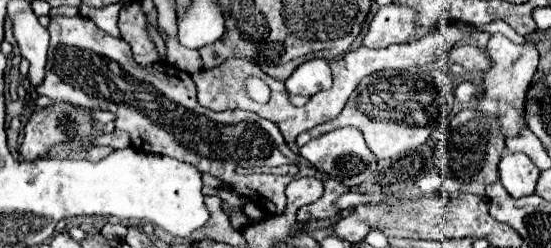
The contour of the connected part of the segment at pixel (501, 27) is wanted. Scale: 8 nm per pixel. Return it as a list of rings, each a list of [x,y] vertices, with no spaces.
[[[495,19],[493,23],[483,23],[483,25],[473,25],[477,31],[485,31],[485,33],[503,33],[505,37],[509,37],[511,41],[515,41],[515,43],[523,43],[525,41],[525,37],[521,37],[521,35],[517,35],[505,21],[501,21],[501,19]]]

